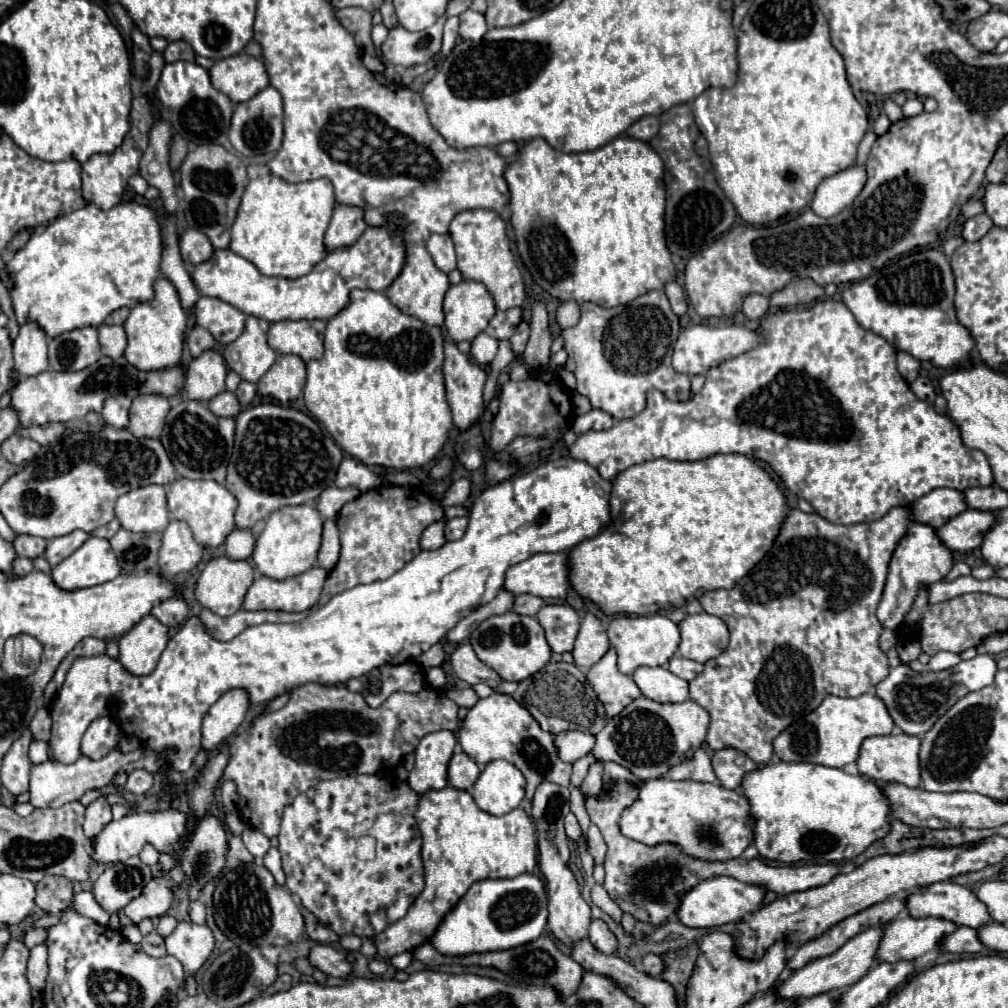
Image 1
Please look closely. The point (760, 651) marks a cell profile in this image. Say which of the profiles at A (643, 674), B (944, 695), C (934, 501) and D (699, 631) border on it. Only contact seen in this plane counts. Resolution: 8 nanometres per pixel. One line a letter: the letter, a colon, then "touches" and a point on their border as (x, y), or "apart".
A: touches (689, 691)
B: touches (884, 678)
C: touches (911, 511)
D: touches (728, 631)

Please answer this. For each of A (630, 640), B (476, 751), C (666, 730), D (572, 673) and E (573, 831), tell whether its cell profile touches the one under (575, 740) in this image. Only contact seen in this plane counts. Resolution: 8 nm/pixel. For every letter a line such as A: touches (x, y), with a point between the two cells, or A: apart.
A: apart
B: touches (557, 753)
C: touches (593, 745)
D: touches (572, 730)
E: apart

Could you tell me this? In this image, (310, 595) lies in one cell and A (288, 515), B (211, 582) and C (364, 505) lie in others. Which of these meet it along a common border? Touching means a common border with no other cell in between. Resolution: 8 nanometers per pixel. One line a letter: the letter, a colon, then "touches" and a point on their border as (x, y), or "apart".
A: touches (286, 578)
B: touches (247, 590)
C: touches (322, 587)

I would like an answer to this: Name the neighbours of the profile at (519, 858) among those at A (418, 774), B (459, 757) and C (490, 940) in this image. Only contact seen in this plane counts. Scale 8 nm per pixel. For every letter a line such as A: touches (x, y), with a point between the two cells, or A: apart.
A: touches (434, 789)
B: touches (458, 788)
C: touches (469, 888)

